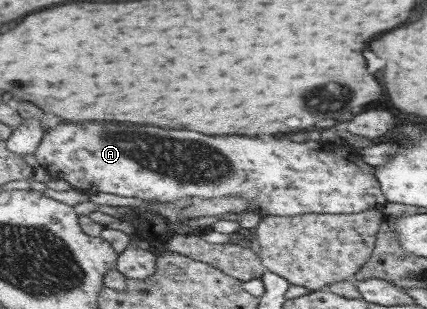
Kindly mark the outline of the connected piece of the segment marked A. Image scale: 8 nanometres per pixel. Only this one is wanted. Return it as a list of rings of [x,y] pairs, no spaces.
[[[93,122],[93,124],[61,124],[61,126],[57,126],[57,128],[53,128],[53,130],[47,130],[46,135],[44,136],[43,141],[41,141],[41,145],[37,149],[35,154],[35,158],[37,162],[45,169],[49,174],[51,174],[52,178],[61,178],[69,181],[73,187],[78,190],[82,190],[83,192],[89,192],[90,194],[96,193],[109,193],[114,195],[119,195],[122,197],[131,197],[131,198],[140,198],[142,200],[150,200],[150,202],[175,202],[181,198],[195,198],[199,201],[206,201],[211,198],[220,198],[221,200],[227,196],[244,196],[250,200],[250,204],[252,204],[249,210],[253,210],[258,215],[261,214],[262,210],[267,210],[270,212],[271,216],[297,216],[301,214],[357,214],[359,212],[367,211],[368,209],[373,209],[375,204],[383,205],[383,202],[386,202],[386,198],[383,198],[383,193],[379,192],[379,185],[377,184],[375,168],[372,165],[368,165],[365,162],[361,162],[359,158],[357,158],[357,154],[355,154],[355,148],[353,148],[353,154],[349,154],[349,150],[345,152],[345,148],[341,150],[341,148],[337,148],[337,146],[329,146],[329,144],[321,144],[321,140],[318,142],[285,142],[285,140],[273,140],[273,142],[265,142],[265,140],[257,140],[257,138],[249,138],[249,136],[205,136],[205,134],[199,134],[199,132],[191,132],[191,130],[165,130],[165,128],[157,128],[157,126],[135,126],[135,124],[119,124],[119,122]]]

